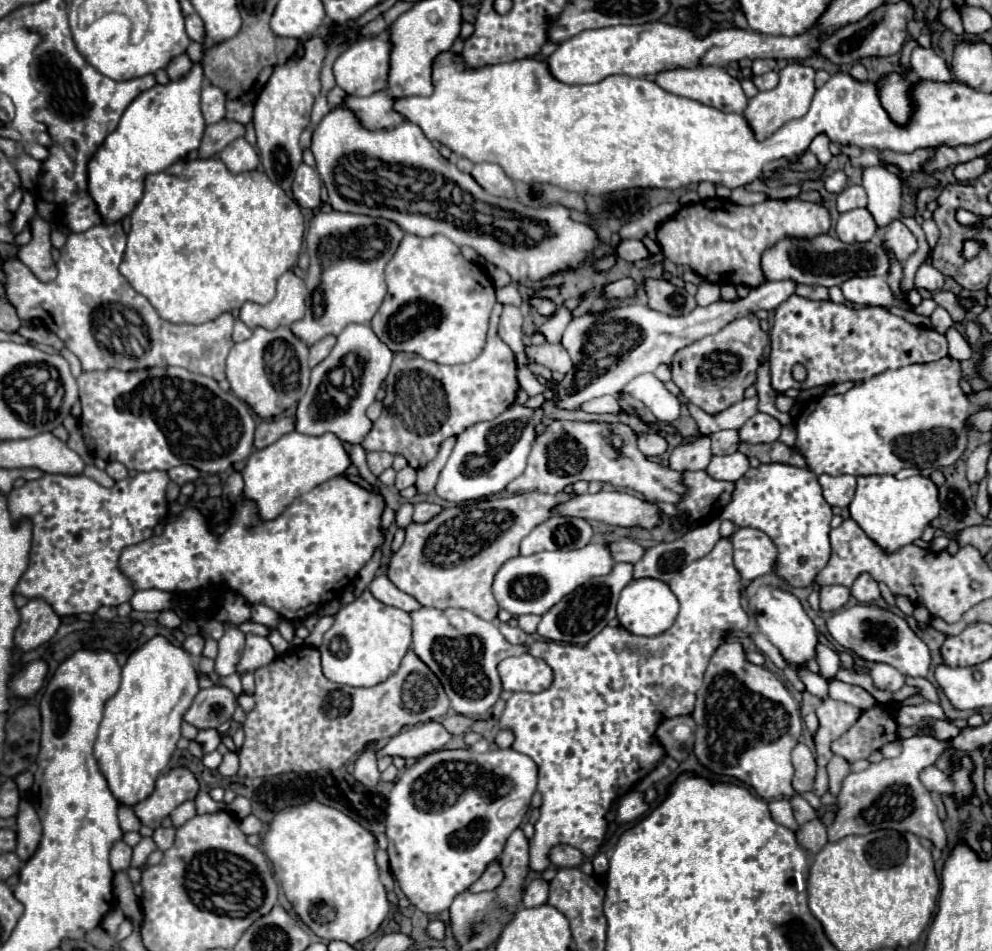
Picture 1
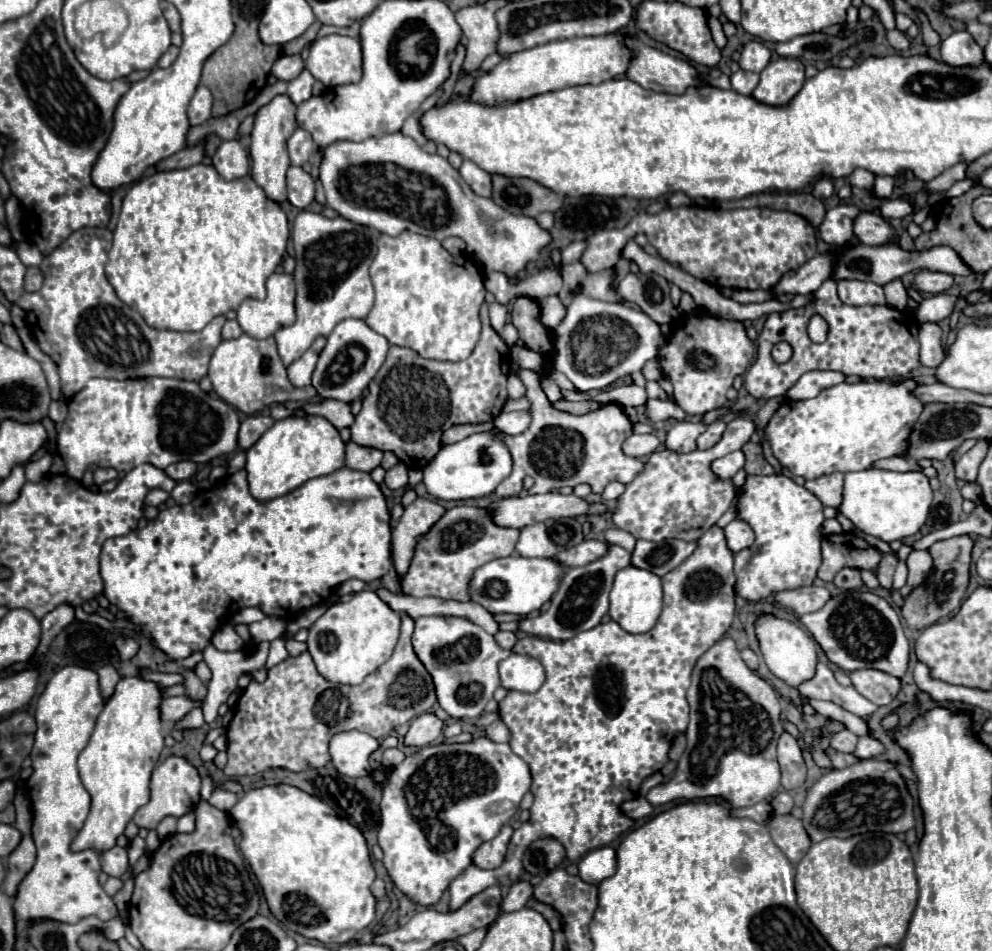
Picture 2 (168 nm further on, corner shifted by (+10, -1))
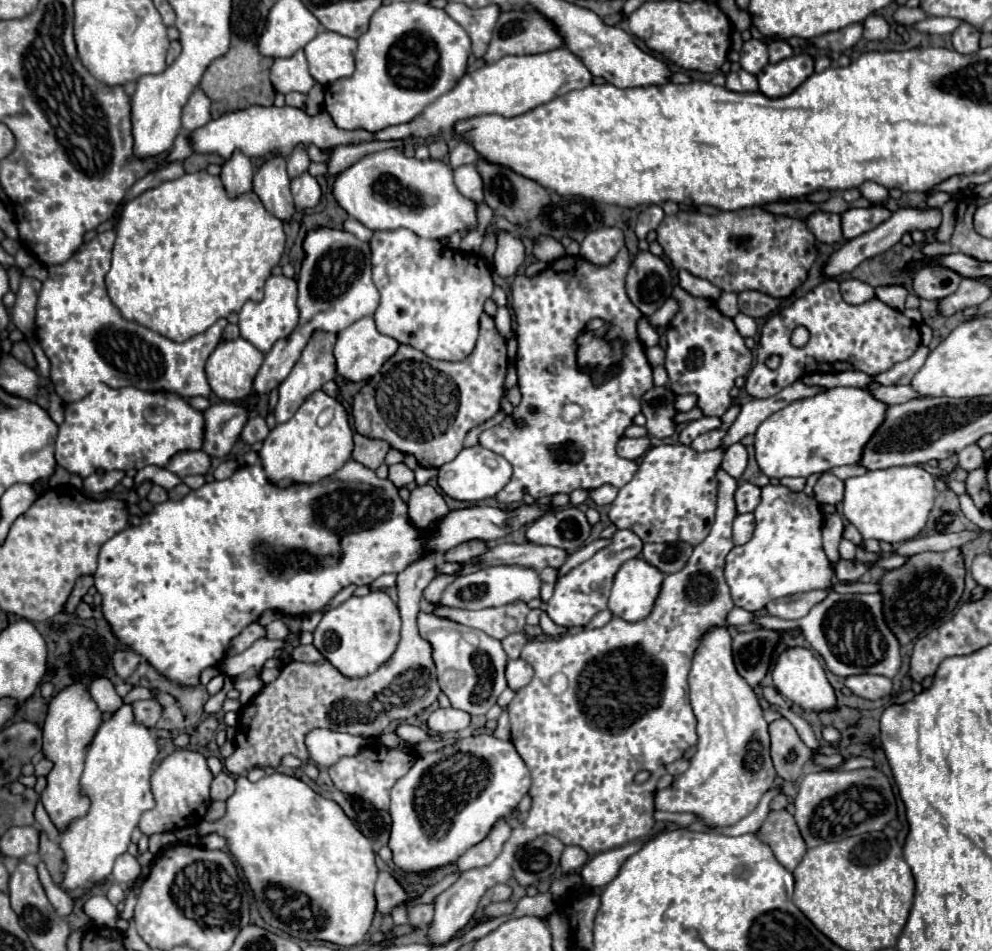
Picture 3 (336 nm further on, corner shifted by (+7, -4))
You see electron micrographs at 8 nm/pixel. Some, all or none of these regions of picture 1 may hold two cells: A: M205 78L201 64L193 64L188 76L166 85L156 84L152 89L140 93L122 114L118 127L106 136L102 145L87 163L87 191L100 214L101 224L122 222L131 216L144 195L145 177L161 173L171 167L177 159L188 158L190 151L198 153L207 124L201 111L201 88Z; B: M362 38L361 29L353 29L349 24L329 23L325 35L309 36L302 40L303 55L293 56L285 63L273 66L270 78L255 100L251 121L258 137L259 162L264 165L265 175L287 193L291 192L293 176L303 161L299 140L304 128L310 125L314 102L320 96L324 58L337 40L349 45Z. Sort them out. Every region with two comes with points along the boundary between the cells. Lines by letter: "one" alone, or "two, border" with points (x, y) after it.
A: one
B: one

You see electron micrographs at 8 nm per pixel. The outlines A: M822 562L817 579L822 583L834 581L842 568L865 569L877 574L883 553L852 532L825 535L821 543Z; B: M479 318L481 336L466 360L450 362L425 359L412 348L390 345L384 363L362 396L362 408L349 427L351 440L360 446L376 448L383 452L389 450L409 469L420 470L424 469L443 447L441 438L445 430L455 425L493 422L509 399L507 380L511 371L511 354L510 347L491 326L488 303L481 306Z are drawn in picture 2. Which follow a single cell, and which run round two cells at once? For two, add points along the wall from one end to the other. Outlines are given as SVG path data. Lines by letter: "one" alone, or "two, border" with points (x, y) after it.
A: one
B: one

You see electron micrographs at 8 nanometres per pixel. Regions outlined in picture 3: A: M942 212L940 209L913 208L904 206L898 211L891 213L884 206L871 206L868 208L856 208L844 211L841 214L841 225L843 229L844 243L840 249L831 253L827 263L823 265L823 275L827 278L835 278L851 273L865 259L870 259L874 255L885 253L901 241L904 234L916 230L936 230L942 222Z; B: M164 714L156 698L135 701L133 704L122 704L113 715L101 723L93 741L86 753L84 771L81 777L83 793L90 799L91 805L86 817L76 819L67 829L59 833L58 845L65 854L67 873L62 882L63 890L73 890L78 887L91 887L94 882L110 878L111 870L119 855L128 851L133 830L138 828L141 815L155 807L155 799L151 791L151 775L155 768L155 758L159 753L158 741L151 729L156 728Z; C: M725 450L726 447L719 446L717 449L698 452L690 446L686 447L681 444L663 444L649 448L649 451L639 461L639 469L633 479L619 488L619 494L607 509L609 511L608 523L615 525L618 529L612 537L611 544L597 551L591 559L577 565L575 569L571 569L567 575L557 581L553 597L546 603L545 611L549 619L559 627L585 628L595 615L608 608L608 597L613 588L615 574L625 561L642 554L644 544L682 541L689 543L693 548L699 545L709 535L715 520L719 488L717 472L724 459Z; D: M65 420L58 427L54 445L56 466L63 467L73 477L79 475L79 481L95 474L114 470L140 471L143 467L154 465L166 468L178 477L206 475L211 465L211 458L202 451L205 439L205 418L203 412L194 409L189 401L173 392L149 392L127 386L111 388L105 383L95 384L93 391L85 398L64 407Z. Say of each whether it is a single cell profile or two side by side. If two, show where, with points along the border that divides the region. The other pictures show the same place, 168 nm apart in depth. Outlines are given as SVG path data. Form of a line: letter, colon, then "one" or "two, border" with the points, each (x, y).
A: two, border (892, 213), (870, 230), (857, 237), (844, 240)
B: two, border (132, 704), (134, 719), (150, 729)
C: two, border (618, 530), (631, 530), (644, 543)
D: two, border (201, 450), (182, 450), (165, 465), (166, 467)

